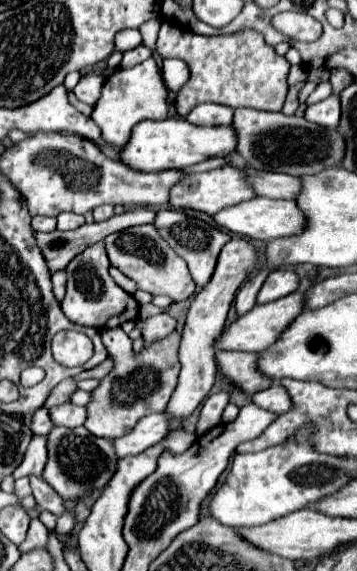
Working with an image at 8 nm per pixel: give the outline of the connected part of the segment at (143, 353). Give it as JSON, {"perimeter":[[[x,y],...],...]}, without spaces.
{"perimeter":[[[121,327],[103,329],[103,345],[109,357],[113,359],[113,369],[109,371],[107,377],[101,379],[99,387],[91,391],[91,401],[85,405],[87,409],[85,427],[89,429],[89,433],[103,439],[115,439],[131,431],[141,417],[161,413],[165,409],[179,377],[177,361],[179,339],[181,335],[173,331],[169,333],[169,337],[163,337],[161,341],[143,347],[139,353],[133,353],[133,341],[129,339],[127,333],[123,333]]]}

